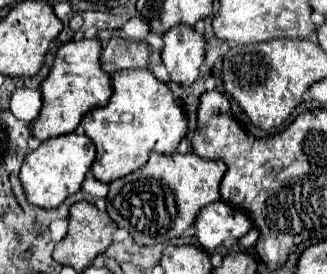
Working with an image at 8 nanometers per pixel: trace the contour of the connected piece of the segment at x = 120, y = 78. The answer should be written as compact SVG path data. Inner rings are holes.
M120 70L112 74L112 98L104 108L94 108L82 118L86 136L96 146L92 176L104 184L132 174L148 162L152 152L172 154L186 134L188 120L168 86L148 70Z

